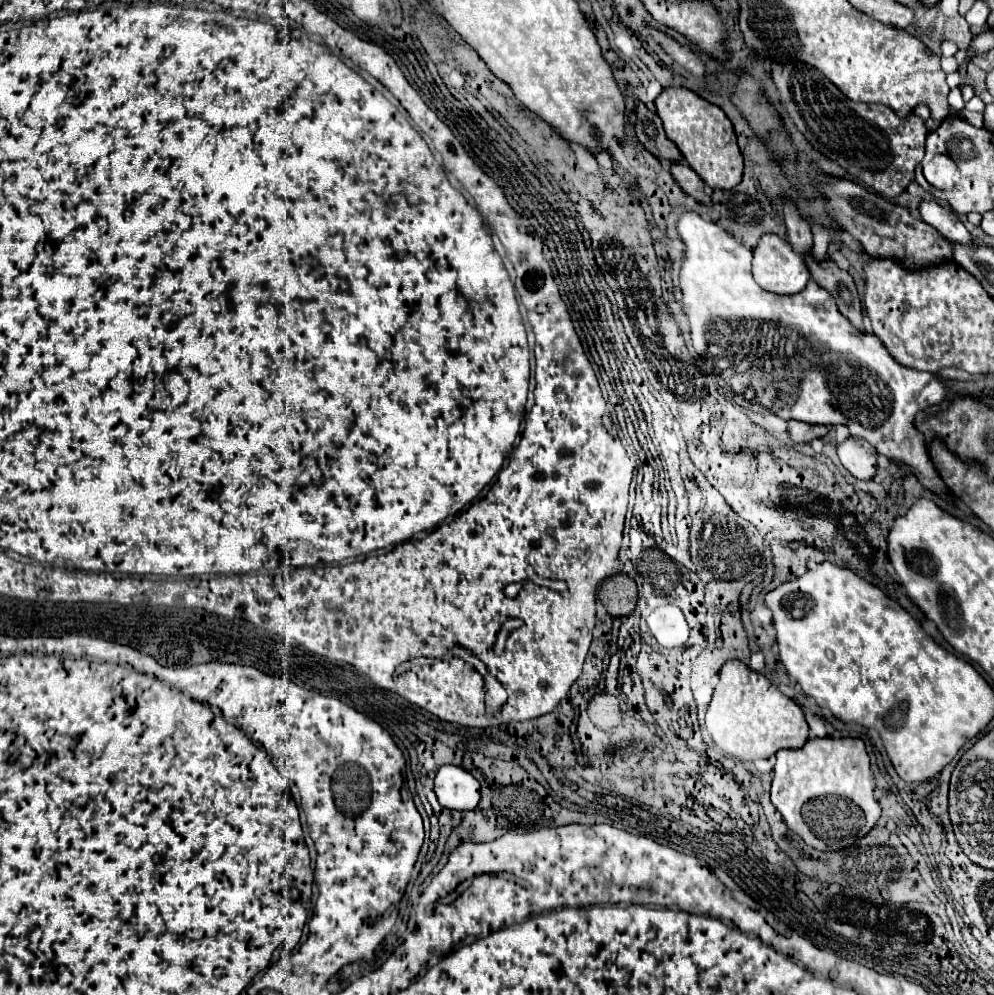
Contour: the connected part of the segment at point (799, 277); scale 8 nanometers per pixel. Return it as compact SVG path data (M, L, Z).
M772 233L762 235L754 247L752 275L764 291L776 295L800 293L810 279L804 259L794 253L786 239Z

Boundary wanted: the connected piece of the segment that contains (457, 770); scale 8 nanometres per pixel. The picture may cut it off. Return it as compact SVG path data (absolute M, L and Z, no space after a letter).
M444 765L436 773L436 797L442 807L472 811L480 801L480 783L462 767Z

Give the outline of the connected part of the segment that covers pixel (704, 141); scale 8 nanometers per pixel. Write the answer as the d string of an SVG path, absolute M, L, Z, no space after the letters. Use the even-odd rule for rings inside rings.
M668 87L656 97L656 111L668 139L676 143L686 163L712 189L734 189L742 181L742 153L730 119L724 111L686 87Z

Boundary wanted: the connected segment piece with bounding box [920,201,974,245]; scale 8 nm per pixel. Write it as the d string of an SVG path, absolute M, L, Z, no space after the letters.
M922 201L920 215L928 225L932 225L938 233L942 233L942 237L946 237L948 241L960 243L960 245L974 245L972 235L968 233L968 229L952 209L942 207L938 203Z

